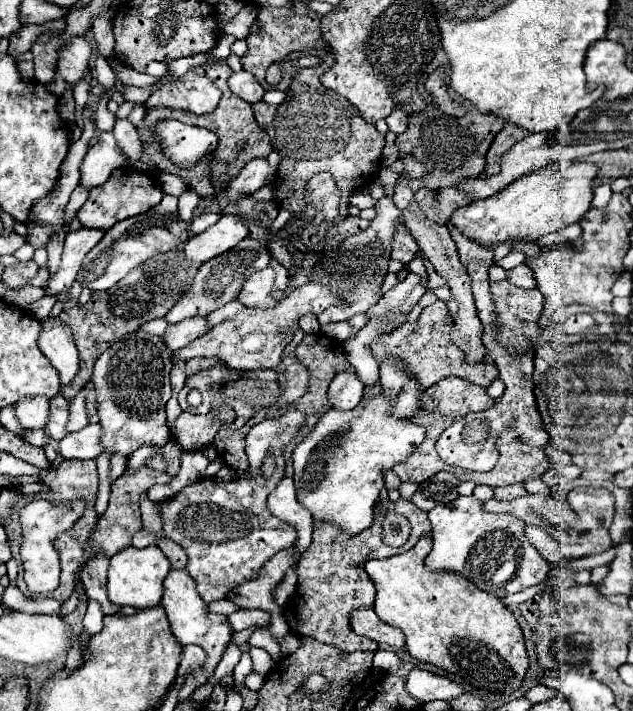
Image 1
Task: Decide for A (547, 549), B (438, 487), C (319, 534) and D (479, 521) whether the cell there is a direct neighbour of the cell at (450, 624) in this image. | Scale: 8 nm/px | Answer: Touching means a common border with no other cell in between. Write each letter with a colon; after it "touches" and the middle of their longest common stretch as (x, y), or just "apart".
A: apart
B: apart
C: touches (387, 557)
D: touches (457, 573)

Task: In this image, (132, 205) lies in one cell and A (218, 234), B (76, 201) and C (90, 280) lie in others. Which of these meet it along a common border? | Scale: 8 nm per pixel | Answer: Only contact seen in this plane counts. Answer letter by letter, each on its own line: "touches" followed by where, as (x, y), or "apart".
A: apart
B: touches (83, 203)
C: touches (136, 215)

